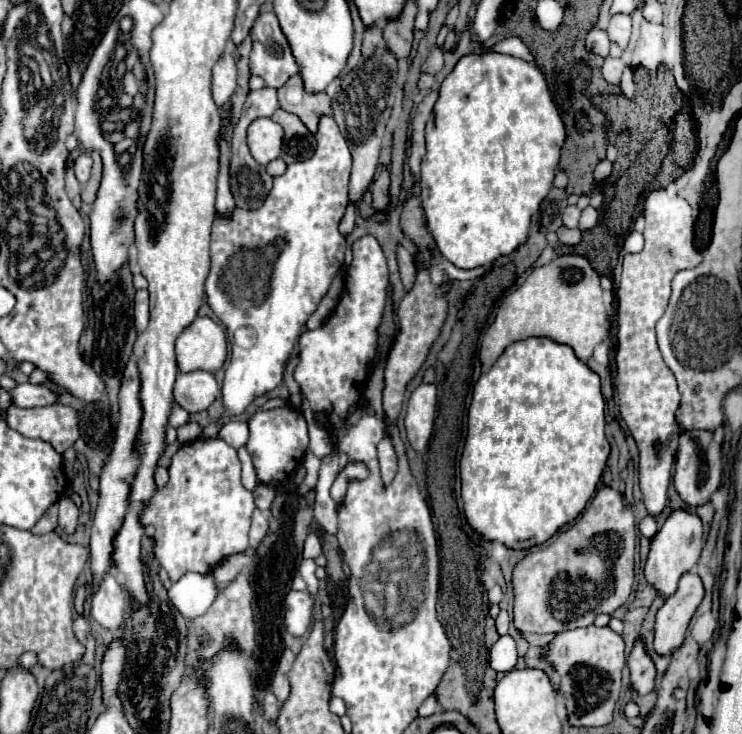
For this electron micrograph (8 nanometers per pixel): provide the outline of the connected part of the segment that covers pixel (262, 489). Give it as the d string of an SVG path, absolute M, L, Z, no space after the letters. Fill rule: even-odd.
M259 483L257 489L253 491L253 497L255 497L255 505L261 509L261 511L269 511L273 499L275 499L275 487L273 485L263 485Z

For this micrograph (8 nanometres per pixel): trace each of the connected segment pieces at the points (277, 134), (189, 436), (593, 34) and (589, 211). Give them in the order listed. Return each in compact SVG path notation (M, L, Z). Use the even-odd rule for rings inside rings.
M265 117L255 119L247 129L247 145L251 149L253 159L259 165L267 165L269 161L281 155L283 127Z
M193 421L177 429L177 435L179 435L179 443L189 443L189 441L197 439L197 437L199 437L199 433L201 433L201 427L199 427L197 423L193 423Z
M593 27L587 35L587 49L601 55L601 57L607 57L609 55L609 37L607 37L607 33Z
M587 207L587 209L583 209L581 219L579 219L579 229L581 229L581 231L585 231L585 229L595 227L597 219L599 219L599 211L597 211L595 207Z

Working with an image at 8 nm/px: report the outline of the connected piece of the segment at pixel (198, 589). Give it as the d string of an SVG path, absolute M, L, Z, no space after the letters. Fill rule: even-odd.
M187 573L179 581L175 581L169 589L171 603L179 609L179 613L187 621L205 615L215 597L217 597L217 587L211 575Z

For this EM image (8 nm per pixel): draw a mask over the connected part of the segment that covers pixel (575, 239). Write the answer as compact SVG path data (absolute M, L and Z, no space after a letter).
M559 227L557 237L563 245L577 245L581 241L581 231L579 229L569 229L569 227Z

